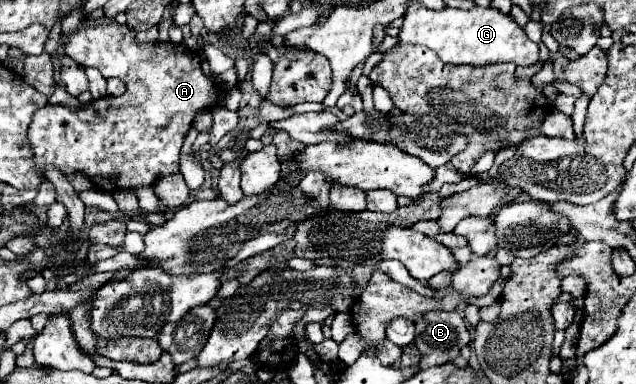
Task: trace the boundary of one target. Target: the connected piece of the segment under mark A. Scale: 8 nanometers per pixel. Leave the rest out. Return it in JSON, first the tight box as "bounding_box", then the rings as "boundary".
{"bounding_box":[28,21,224,191],"boundary":[[[106,21],[106,23],[88,23],[80,25],[66,41],[66,55],[78,61],[80,65],[96,67],[104,73],[104,77],[118,77],[126,81],[128,91],[120,97],[102,97],[94,103],[88,103],[82,109],[68,109],[62,105],[46,105],[36,111],[32,117],[28,139],[34,147],[36,167],[42,171],[44,165],[56,165],[64,175],[86,173],[96,187],[102,191],[118,191],[118,189],[138,189],[150,187],[160,175],[178,173],[180,163],[180,147],[192,125],[192,119],[198,111],[208,109],[212,103],[224,99],[222,85],[210,81],[202,73],[202,59],[196,51],[188,49],[182,43],[136,43],[136,33],[126,25]]]}

